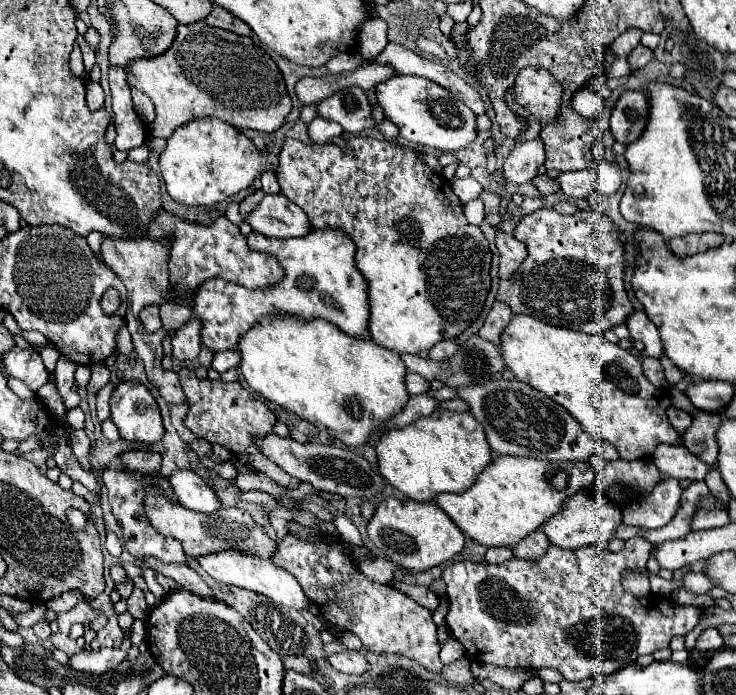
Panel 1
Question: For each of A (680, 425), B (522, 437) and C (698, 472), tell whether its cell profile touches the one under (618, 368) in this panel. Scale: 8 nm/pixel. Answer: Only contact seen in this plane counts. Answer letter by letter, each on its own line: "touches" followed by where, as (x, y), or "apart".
A: touches (670, 422)
B: touches (560, 405)
C: touches (663, 443)

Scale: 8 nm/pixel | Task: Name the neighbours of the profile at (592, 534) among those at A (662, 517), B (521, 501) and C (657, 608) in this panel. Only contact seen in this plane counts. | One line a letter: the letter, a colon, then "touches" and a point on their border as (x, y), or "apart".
A: touches (621, 514)
B: touches (563, 503)
C: touches (578, 547)

